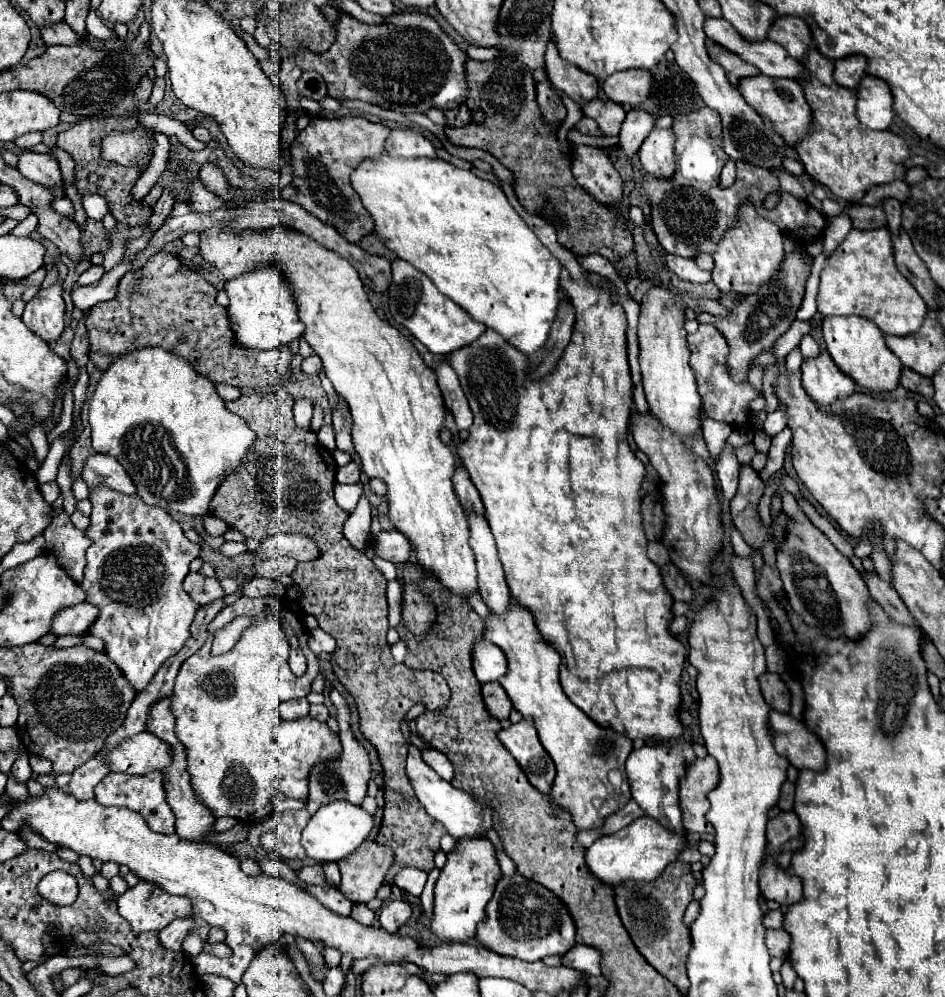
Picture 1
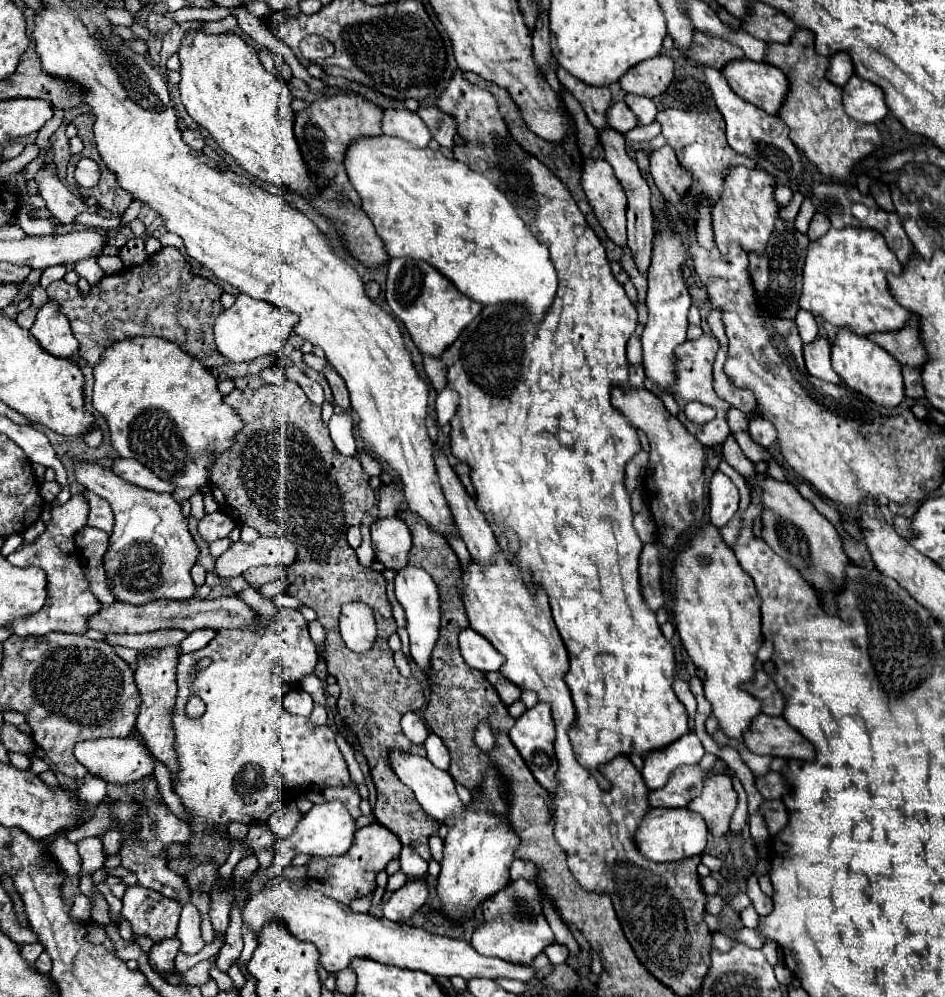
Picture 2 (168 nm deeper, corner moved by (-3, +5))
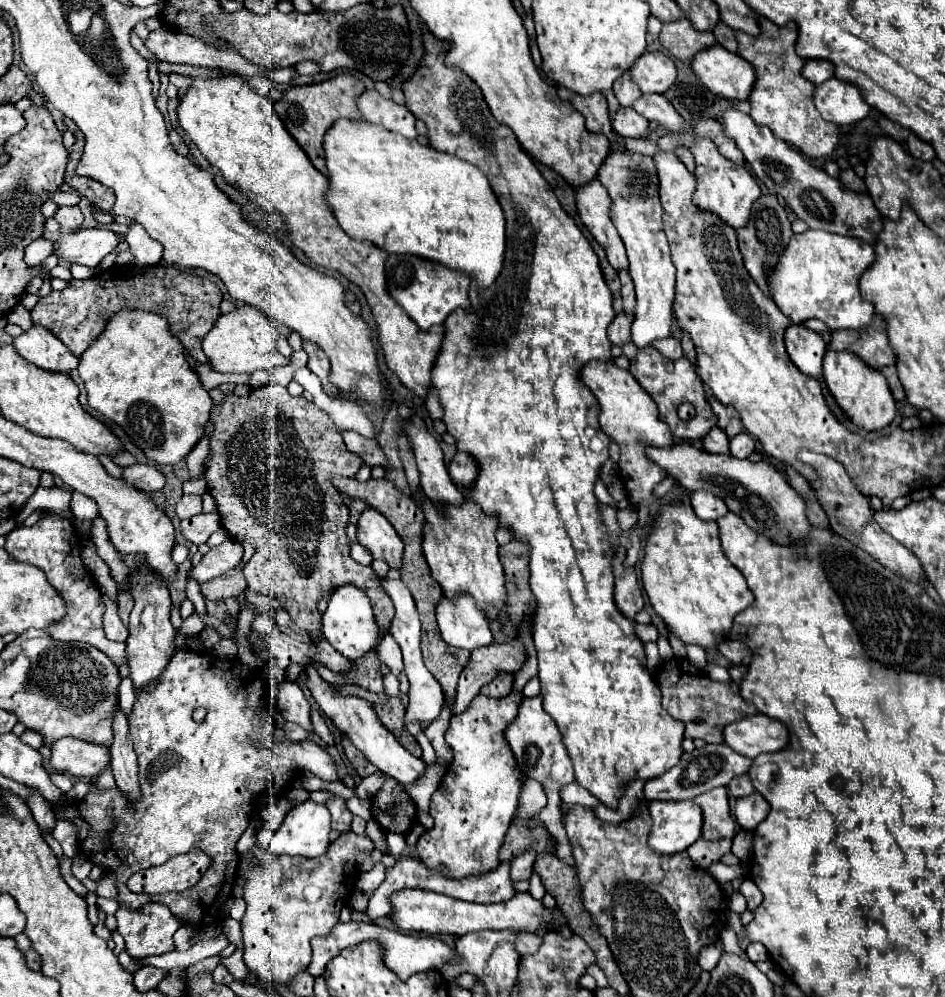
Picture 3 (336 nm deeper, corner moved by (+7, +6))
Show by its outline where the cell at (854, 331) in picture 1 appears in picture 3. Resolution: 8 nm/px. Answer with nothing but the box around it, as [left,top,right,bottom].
[823,352,895,432]

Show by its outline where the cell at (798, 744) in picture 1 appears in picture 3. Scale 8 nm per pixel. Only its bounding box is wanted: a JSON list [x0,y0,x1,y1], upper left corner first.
[723,714,789,758]

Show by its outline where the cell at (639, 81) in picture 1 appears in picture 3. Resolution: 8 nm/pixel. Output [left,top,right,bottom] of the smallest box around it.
[631,52,677,94]

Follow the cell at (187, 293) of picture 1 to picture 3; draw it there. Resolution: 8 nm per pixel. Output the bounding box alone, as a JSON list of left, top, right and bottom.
[31,266,223,364]

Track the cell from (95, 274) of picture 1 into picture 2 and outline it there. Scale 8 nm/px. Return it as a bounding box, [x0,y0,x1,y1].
[97,253,123,275]

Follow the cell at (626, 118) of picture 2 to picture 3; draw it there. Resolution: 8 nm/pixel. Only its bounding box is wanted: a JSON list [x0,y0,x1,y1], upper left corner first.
[613,108,651,138]

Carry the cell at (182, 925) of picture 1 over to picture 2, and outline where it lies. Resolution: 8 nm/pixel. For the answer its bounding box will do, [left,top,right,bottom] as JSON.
[149,937,181,973]

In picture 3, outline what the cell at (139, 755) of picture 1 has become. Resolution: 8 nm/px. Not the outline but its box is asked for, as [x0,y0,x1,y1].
[51,738,109,780]

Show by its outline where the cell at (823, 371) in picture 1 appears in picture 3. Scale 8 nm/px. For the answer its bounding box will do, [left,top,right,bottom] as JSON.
[785,324,825,378]

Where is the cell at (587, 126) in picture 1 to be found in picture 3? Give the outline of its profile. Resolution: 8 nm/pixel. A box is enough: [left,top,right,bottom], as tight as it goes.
[619,270,635,314]

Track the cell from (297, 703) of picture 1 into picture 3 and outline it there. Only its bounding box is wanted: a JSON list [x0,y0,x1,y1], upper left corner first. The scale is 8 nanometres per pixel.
[277,682,313,732]

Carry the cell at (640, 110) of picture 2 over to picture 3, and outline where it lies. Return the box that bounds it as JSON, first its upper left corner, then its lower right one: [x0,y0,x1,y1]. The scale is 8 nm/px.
[613,70,641,106]

